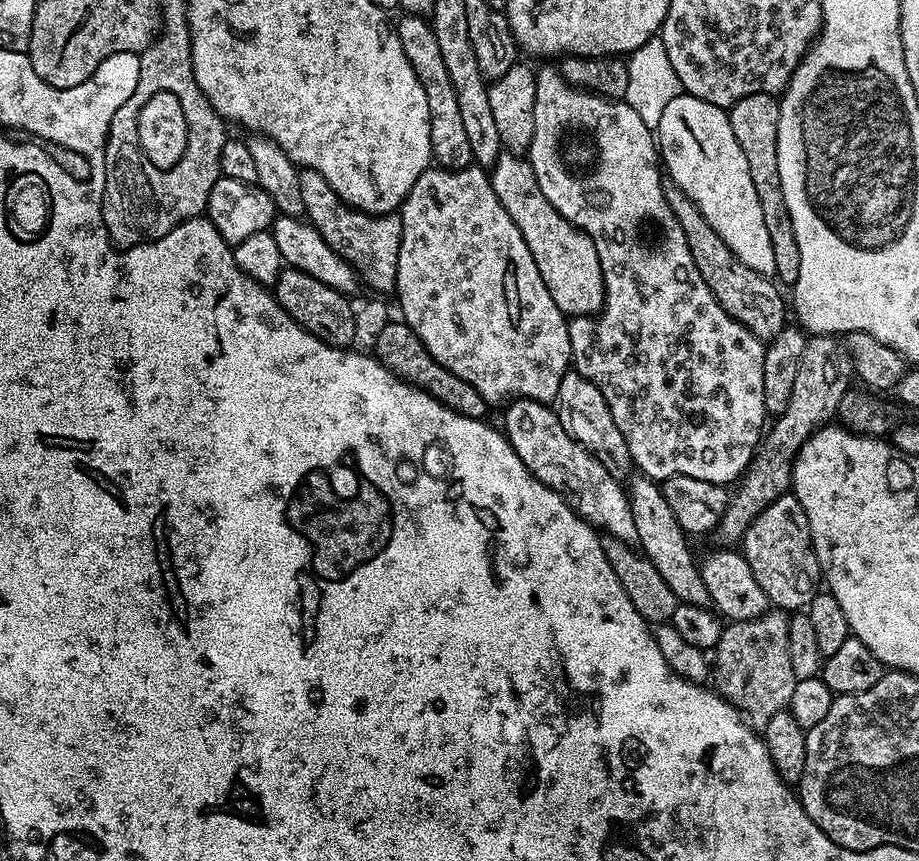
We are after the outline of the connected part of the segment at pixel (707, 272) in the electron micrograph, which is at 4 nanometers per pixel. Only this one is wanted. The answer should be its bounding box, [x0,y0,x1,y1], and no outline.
[664,179,786,342]

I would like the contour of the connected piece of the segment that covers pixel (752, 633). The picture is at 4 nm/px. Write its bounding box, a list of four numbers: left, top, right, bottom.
[712,609,796,730]

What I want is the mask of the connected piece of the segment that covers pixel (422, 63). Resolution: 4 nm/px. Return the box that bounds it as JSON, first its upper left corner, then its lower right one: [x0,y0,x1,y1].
[396,13,473,168]

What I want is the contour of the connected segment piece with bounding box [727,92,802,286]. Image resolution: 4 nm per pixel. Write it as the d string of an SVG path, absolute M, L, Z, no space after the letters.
M770 92L750 94L727 109L727 114L730 126L734 126L734 138L738 138L742 154L746 154L746 162L750 165L750 178L754 181L754 191L758 193L758 203L762 206L762 219L766 222L766 231L770 234L770 243L774 250L775 279L781 285L791 286L798 278L802 254L798 254L798 238L794 238L794 222L790 218L790 210L786 210L782 178L778 174L779 99Z

